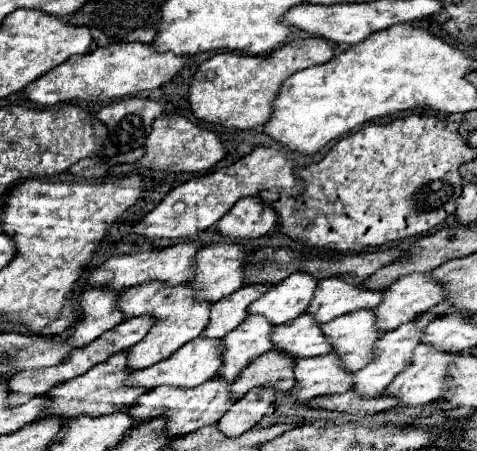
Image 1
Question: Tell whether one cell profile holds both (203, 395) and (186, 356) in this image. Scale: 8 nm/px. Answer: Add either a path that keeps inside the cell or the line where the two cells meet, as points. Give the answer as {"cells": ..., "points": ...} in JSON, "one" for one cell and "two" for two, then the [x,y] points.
{"cells":"two","points":[[147,391],[159,388],[160,386],[175,386],[181,389],[197,388],[210,380],[210,378],[215,377]]}

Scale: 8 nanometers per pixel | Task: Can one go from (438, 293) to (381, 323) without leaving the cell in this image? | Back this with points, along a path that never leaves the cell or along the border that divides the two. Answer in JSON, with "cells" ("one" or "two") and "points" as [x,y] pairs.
{"cells":"one","points":[[409,299]]}

